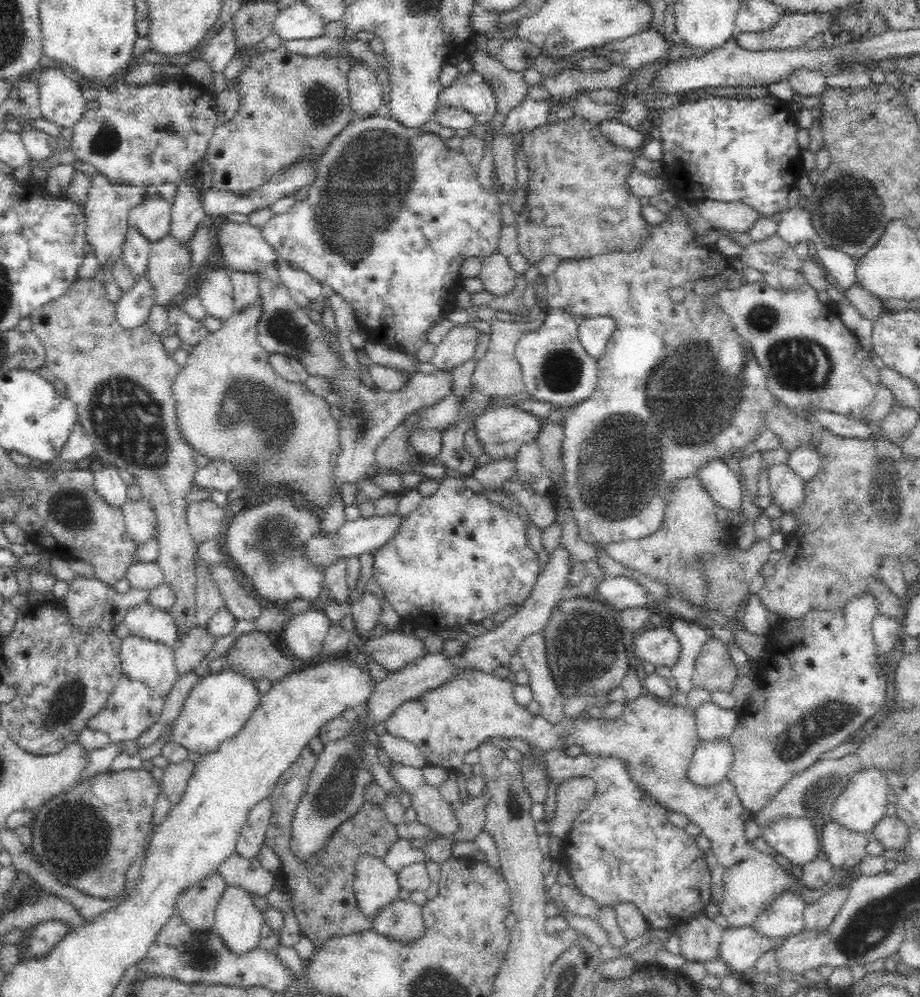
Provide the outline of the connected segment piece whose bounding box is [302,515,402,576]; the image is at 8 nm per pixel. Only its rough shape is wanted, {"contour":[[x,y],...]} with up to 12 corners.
{"contour":[[374,515],[346,521],[336,533],[320,527],[302,544],[310,567],[374,553],[402,520]]}

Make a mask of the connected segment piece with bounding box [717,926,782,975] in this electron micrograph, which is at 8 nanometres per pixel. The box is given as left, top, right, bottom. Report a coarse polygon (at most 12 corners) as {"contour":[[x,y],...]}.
{"contour":[[751,926],[730,927],[719,942],[718,960],[736,975],[751,972],[776,942]]}

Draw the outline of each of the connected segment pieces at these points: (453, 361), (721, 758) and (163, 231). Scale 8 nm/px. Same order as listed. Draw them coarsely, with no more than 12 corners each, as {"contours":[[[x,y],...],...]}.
{"contours":[[[452,325],[429,362],[453,370],[474,359],[476,329]],[[727,740],[703,742],[686,777],[701,788],[727,779],[733,749]],[[161,196],[130,209],[128,229],[148,244],[170,230],[171,203]]]}

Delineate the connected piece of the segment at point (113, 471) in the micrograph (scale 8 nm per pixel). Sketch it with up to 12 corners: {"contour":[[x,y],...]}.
{"contour":[[118,468],[93,473],[94,488],[108,505],[122,508],[128,486]]}

